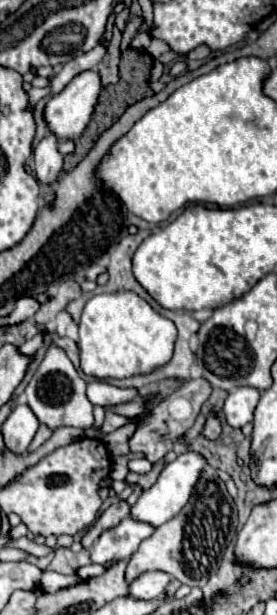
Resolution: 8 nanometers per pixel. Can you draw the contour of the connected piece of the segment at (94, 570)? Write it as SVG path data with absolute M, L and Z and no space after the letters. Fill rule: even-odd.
M91 563L90 565L81 567L77 574L84 580L89 579L91 577L95 577L101 575L105 572L105 568L103 565Z

